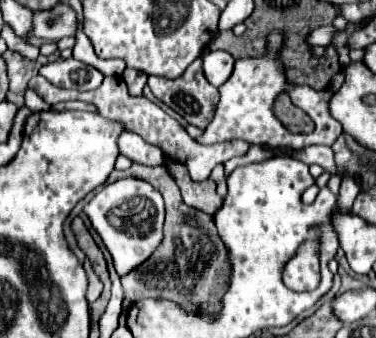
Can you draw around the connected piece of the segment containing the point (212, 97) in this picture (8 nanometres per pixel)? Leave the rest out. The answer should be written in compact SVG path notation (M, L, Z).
M201 58L195 60L195 64L191 64L175 80L149 76L147 84L155 96L163 96L163 100L167 100L167 106L189 108L189 116L201 116L199 108L205 108L205 120L193 122L189 118L191 124L199 124L201 128L205 128L211 122L215 114L215 106L219 102L219 90L211 86L207 78L203 76Z

